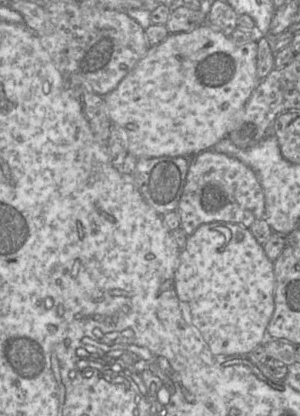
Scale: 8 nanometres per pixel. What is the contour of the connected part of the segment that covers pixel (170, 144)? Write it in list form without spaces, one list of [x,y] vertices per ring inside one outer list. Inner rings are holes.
[[[205,23],[192,31],[170,34],[161,43],[149,47],[145,56],[136,64],[127,76],[118,84],[118,86],[104,96],[108,115],[113,126],[119,126],[125,136],[127,153],[138,158],[156,158],[156,157],[184,157],[191,158],[197,154],[211,150],[212,147],[226,138],[228,133],[234,128],[234,115],[244,106],[260,80],[257,77],[257,52],[258,44],[252,40],[245,44],[236,44],[230,36],[226,36],[221,31]]]

